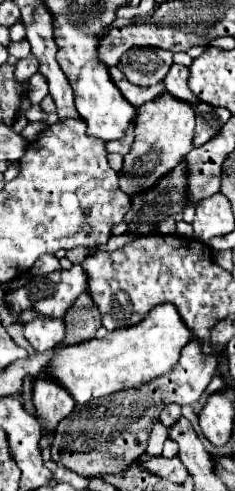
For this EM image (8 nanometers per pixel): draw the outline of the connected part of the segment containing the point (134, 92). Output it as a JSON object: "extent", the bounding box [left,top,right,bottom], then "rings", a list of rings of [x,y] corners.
{"extent":[109,67,165,105],"rings":[[[111,67],[109,73],[111,73],[115,85],[119,87],[119,91],[123,93],[123,97],[131,105],[143,105],[143,103],[147,103],[151,99],[157,99],[157,97],[161,97],[165,93],[165,85],[163,83],[153,85],[153,87],[137,87],[137,85],[131,85],[117,67]]]}

